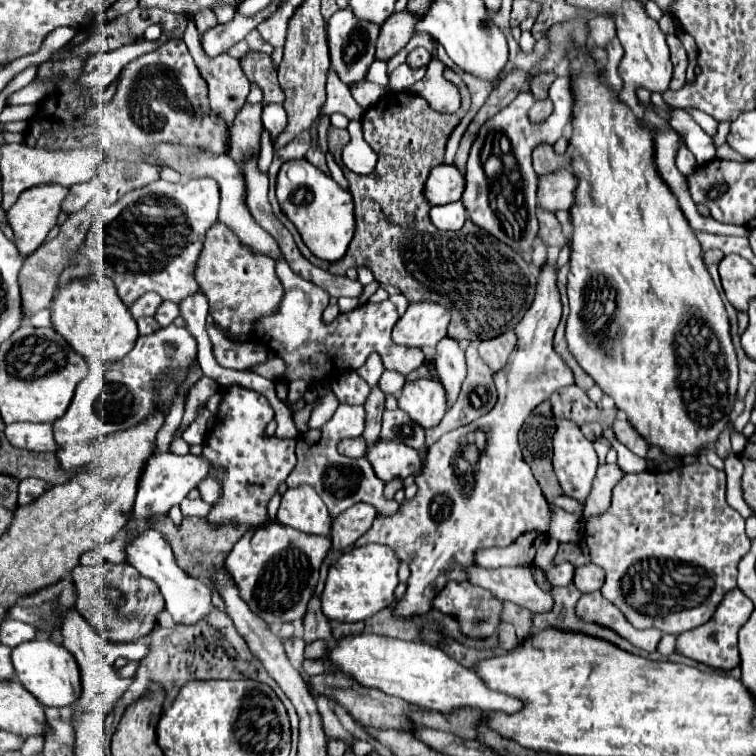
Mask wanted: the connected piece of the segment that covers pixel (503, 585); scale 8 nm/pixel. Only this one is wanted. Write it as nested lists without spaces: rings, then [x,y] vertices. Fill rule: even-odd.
[[[532,563],[516,565],[516,567],[502,567],[502,569],[486,569],[480,565],[466,567],[468,583],[480,585],[492,591],[494,597],[512,601],[520,607],[526,607],[532,613],[544,613],[552,609],[550,593],[544,593],[532,577]]]

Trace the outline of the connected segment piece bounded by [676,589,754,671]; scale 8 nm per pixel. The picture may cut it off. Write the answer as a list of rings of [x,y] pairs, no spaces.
[[[734,589],[734,591],[726,593],[722,603],[718,605],[716,613],[712,615],[712,619],[708,623],[678,635],[676,651],[684,657],[692,657],[694,661],[704,663],[704,665],[714,667],[714,669],[728,671],[728,669],[738,667],[740,665],[740,655],[738,655],[738,647],[736,647],[736,637],[738,637],[740,627],[746,623],[746,619],[750,617],[752,611],[754,611],[752,601],[740,589]]]

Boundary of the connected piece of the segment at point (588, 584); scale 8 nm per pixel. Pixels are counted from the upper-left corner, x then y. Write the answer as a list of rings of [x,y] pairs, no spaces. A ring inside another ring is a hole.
[[[588,563],[588,565],[580,565],[574,571],[574,585],[582,591],[582,593],[590,593],[590,591],[598,591],[604,583],[604,571],[602,567]]]

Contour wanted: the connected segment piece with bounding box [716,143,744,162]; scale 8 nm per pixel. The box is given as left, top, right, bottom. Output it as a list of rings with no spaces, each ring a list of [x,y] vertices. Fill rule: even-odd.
[[[724,143],[716,149],[716,157],[722,160],[744,162],[744,157],[742,157],[742,155],[738,155],[732,147],[728,147],[727,143]]]

